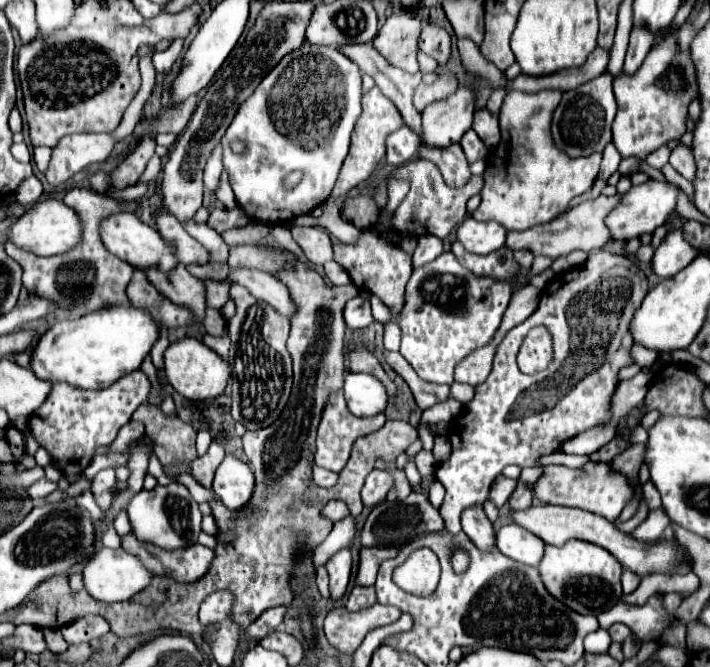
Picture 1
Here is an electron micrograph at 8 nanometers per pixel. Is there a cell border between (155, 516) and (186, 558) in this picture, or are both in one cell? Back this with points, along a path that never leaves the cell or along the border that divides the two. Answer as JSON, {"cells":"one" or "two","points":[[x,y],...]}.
{"cells":"two","points":[[132,532],[142,542],[154,543],[156,546],[166,550],[180,550],[181,547],[192,546],[193,543],[198,542]]}

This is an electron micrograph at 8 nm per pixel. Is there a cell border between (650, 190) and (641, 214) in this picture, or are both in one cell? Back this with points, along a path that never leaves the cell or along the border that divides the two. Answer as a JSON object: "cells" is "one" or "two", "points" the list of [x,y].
{"cells":"one","points":[[640,213]]}

